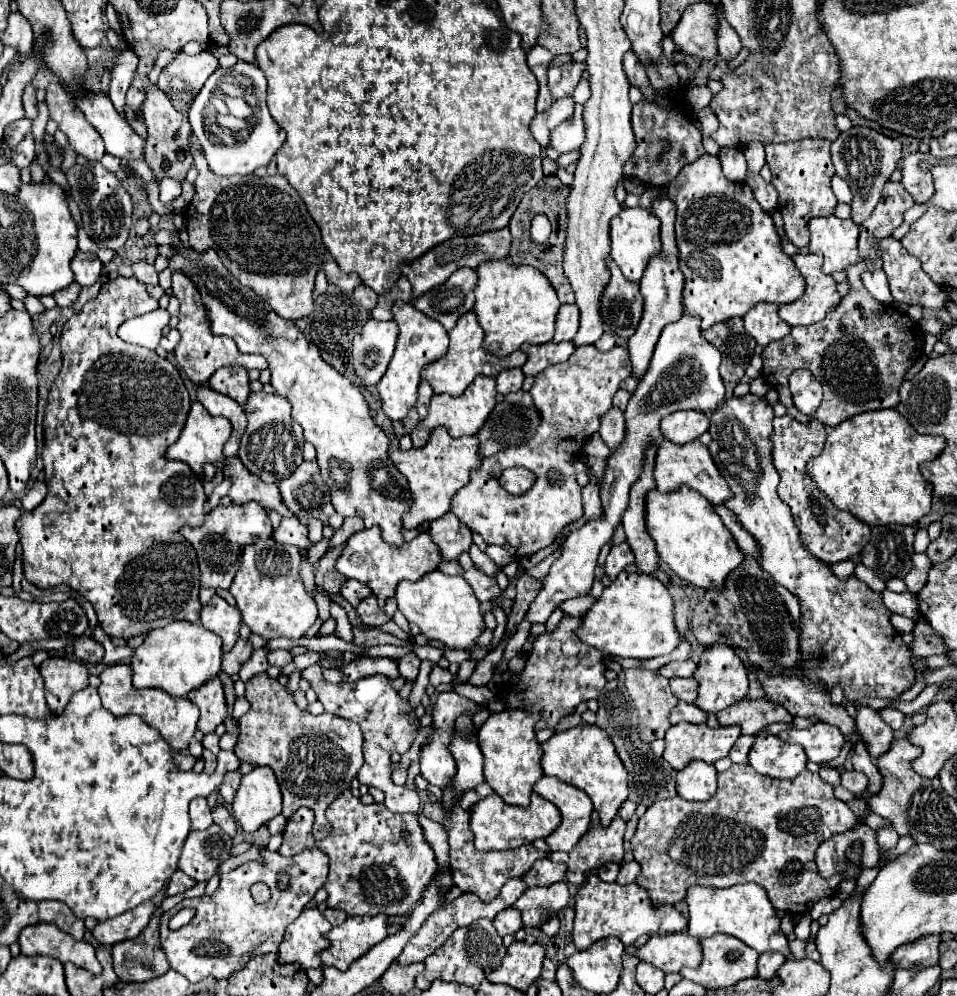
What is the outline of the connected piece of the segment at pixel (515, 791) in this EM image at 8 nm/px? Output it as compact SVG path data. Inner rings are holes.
M509 708L491 714L487 722L479 728L479 744L485 756L485 782L513 806L527 806L533 792L533 784L543 776L541 756L543 750L535 736L535 724L541 716L521 708Z

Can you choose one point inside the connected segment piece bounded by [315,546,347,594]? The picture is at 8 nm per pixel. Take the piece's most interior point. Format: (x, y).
(325, 574)

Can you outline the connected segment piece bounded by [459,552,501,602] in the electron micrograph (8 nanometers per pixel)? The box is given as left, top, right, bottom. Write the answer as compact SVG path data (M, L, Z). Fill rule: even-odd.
M467 552L459 556L459 564L463 568L463 578L469 582L475 596L479 598L479 602L493 602L501 596L501 588L499 588L497 580L491 578L491 576L485 576L483 572L479 572L475 568L475 564L471 562Z

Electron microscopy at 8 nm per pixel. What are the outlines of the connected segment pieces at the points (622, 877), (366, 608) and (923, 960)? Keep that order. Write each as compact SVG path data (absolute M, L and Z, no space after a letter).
M635 860L631 862L623 862L619 868L619 876L617 876L617 884L631 884L637 876L639 876L639 864Z
M373 594L369 598L365 598L365 600L361 600L361 604L357 606L357 612L359 612L361 620L367 626L375 626L375 628L387 624L393 618L395 610L397 610L397 602L393 598L387 600L387 604L383 608L379 608L379 604L377 604L377 600L375 600Z
M939 934L923 936L923 938L917 938L913 942L899 946L891 954L891 958L897 964L897 968L915 968L919 964L937 964L939 944L941 944Z

